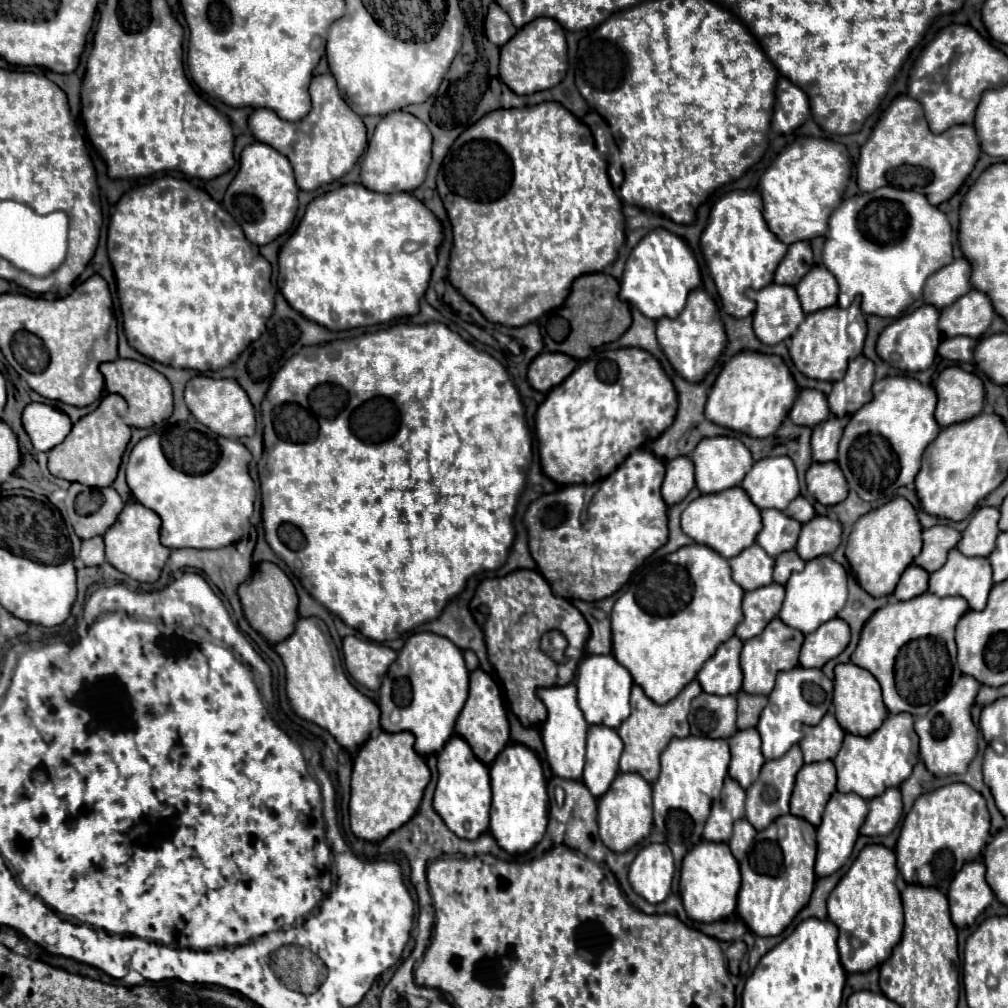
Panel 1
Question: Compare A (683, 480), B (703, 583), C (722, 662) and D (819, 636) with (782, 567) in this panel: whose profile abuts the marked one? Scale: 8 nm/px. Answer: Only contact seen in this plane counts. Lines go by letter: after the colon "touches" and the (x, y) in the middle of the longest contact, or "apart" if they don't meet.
A: apart
B: apart
C: apart
D: apart

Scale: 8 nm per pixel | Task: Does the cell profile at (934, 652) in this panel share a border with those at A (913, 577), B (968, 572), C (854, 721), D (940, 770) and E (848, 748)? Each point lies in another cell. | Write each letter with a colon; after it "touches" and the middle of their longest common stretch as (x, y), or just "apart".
A: touches (910, 598)
B: touches (950, 595)
C: touches (877, 682)
D: touches (935, 701)
E: touches (902, 712)

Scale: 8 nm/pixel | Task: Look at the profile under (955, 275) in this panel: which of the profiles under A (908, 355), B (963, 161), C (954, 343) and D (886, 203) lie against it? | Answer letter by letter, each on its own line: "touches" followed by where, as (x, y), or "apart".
A: touches (932, 305)
B: apart
C: apart
D: touches (931, 274)

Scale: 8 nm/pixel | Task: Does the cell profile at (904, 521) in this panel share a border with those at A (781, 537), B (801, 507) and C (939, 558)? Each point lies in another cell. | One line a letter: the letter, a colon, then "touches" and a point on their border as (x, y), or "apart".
A: apart
B: apart
C: touches (921, 547)

